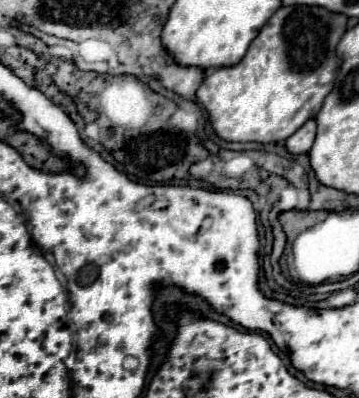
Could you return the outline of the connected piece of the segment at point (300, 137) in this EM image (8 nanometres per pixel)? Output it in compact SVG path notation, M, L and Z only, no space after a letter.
M310 119L294 135L290 135L286 139L288 153L292 153L292 155L308 153L310 147L312 147L312 143L314 143L314 137L316 137L316 123L314 123L314 119Z

